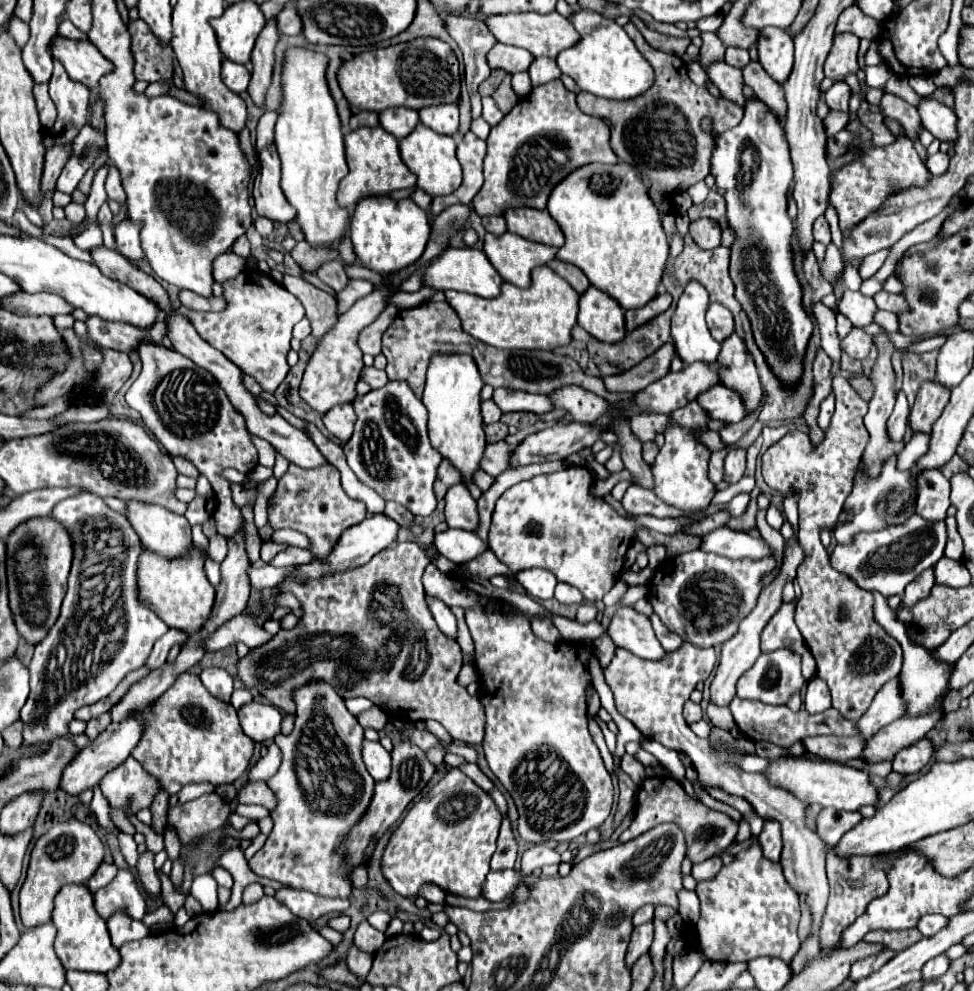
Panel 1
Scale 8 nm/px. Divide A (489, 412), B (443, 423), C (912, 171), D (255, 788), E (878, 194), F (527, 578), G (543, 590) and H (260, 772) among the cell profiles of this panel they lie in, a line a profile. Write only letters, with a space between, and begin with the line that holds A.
A
B
C E
D
F G
H

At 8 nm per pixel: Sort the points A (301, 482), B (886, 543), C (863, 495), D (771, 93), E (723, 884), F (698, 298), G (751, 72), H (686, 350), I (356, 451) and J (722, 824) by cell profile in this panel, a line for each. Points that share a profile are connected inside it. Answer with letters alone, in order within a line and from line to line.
A
B
C
D G
E
F H
I
J

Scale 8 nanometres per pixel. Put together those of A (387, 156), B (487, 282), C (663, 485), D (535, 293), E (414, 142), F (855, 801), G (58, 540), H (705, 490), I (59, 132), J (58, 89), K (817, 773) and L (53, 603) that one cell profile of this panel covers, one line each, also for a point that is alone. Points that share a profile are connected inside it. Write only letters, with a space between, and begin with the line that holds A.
A
B
C H
D
E
F K
G L
I J

